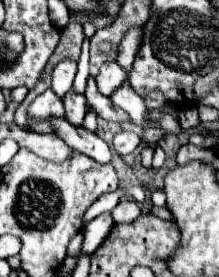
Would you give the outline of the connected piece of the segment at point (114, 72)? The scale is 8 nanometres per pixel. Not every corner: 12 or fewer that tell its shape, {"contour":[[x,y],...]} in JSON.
{"contour":[[104,63],[96,77],[98,91],[110,95],[126,73],[118,63]]}

